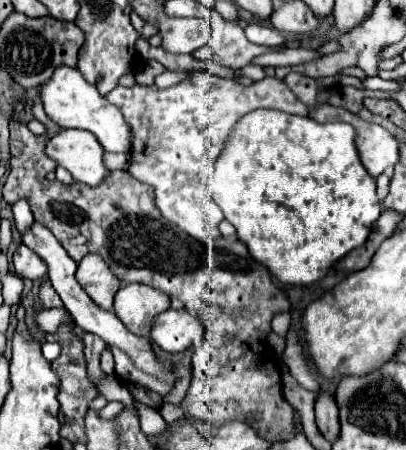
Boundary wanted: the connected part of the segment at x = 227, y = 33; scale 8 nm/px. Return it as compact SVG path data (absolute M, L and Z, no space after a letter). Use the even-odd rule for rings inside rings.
M220 16L220 34L212 34L208 44L194 52L194 58L216 62L230 68L244 68L246 64L250 64L254 56L266 54L270 50L284 50L284 46L280 48L256 46L246 40L244 30L236 22L226 22Z

